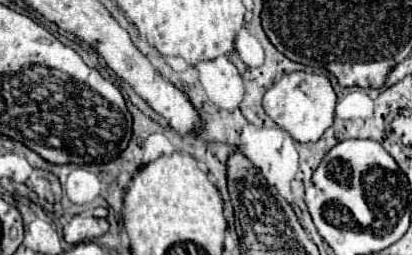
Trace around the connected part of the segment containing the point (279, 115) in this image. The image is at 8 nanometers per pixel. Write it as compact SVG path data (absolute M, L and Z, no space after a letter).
M306 71L288 73L278 83L274 83L264 95L266 115L300 143L318 141L322 137L322 133L334 123L334 107L336 107L336 93L332 89L332 83L326 75L320 73L306 73Z

